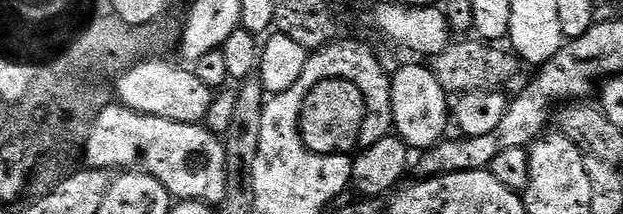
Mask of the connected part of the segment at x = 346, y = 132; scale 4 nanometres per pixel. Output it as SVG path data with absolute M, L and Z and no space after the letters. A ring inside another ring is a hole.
M336 77L317 83L304 100L300 111L300 133L304 146L321 157L348 156L360 144L366 121L366 101L359 87Z

